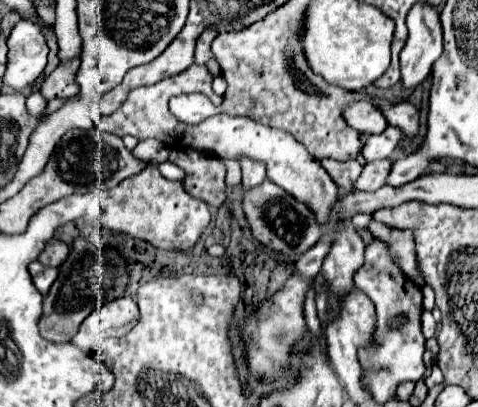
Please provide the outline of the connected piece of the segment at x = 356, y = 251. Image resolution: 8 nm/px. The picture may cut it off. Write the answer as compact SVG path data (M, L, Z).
M339 220L333 232L333 246L323 260L321 278L331 286L333 300L353 288L353 274L363 264L365 244L351 220Z

